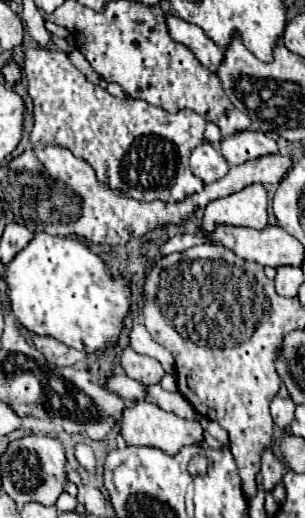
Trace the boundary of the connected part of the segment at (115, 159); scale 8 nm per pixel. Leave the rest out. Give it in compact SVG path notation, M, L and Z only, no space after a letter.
M44 47L28 49L24 55L24 73L28 77L28 95L32 99L32 117L34 127L30 131L32 143L58 145L70 149L78 159L84 159L94 171L96 179L102 185L110 185L116 191L126 193L138 201L166 201L178 203L188 195L200 193L204 183L190 173L188 159L190 149L204 141L206 121L192 111L168 113L160 107L154 107L142 99L118 99L112 97L100 85L90 83L66 57L66 53L50 51Z

